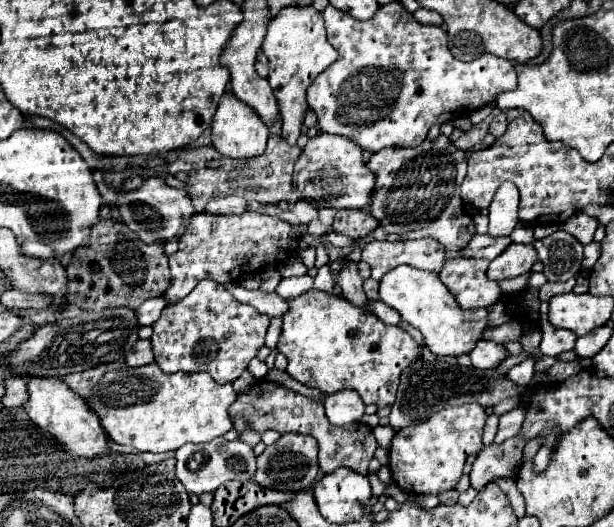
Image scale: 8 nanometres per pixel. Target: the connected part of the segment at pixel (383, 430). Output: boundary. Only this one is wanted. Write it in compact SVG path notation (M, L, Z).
M376 426L372 432L374 432L374 436L376 436L376 442L378 442L378 446L382 446L384 450L390 450L390 444L392 444L394 430L392 430L390 426Z

